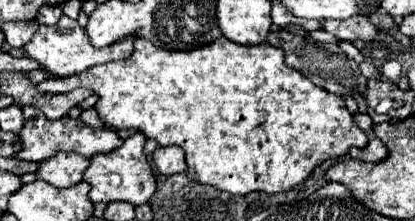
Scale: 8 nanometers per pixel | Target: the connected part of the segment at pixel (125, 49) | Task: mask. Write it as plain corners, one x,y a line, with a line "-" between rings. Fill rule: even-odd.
62,16
60,22
54,26
40,26
38,32
32,36
32,40
24,46
24,50
26,50
26,56
36,60
42,70
52,72
56,76
72,76
72,74
80,74
92,66
106,64
110,60
128,58
134,50
134,40
136,38
122,38
120,42
114,42
112,46
94,48
92,42
88,42
88,34
84,34
84,30
78,26
78,22
68,16

